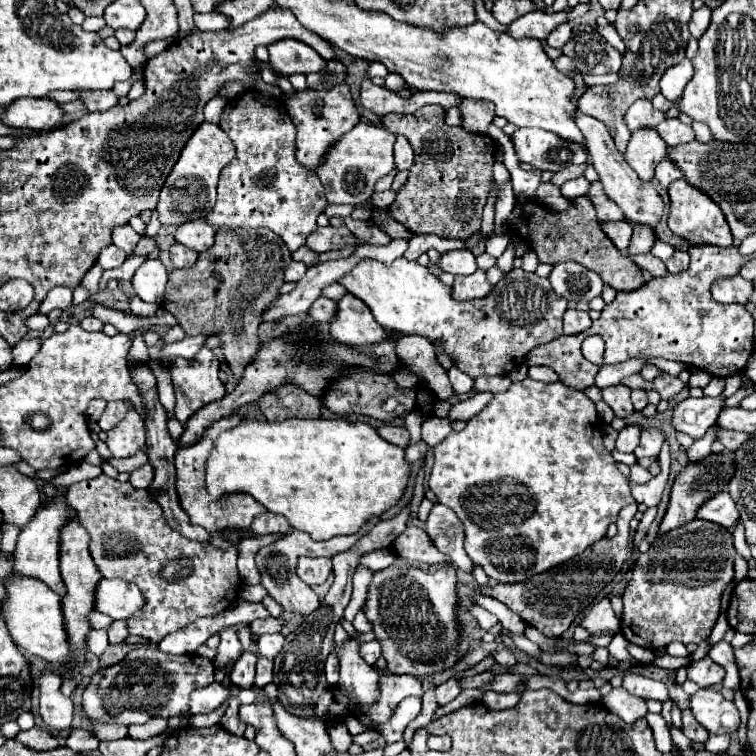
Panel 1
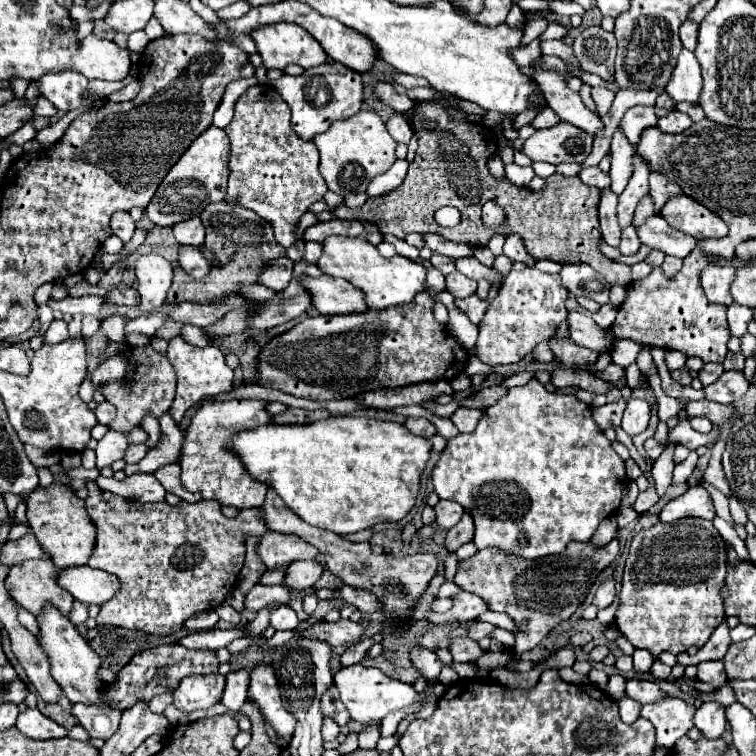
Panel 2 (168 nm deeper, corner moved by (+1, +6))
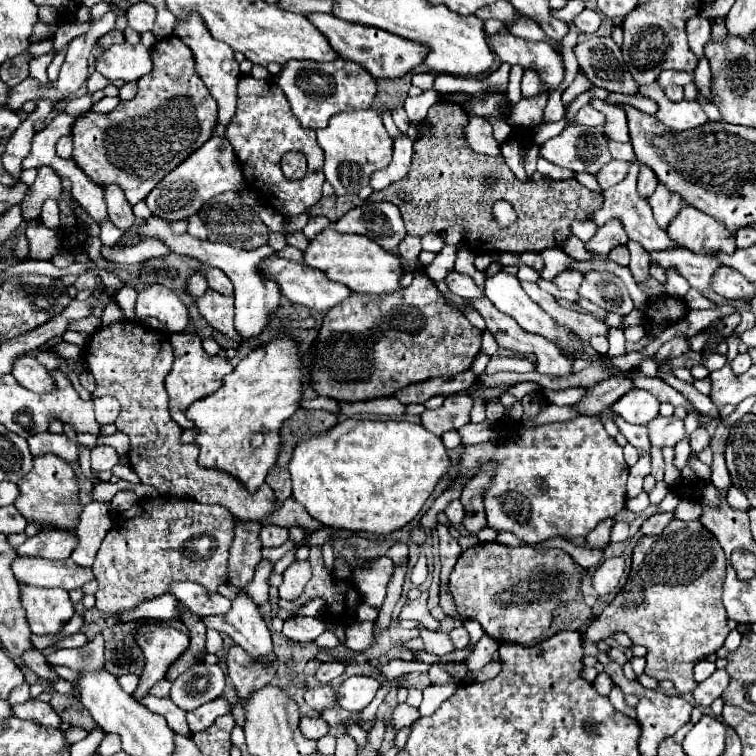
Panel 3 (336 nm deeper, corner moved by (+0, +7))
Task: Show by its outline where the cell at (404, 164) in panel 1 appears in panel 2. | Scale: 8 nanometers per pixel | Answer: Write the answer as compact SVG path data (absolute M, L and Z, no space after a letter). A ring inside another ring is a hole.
M398 112L386 122L386 128L388 128L390 136L396 142L404 142L404 144L408 144L410 138L412 138L412 134L414 134L412 128L410 128L410 124L408 124L408 120L402 114L398 114Z

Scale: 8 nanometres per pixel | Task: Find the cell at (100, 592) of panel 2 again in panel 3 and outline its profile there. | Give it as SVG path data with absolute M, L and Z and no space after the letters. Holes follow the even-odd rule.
M15 557L11 569L21 585L33 587L63 587L73 591L93 579L93 571L79 567L73 559L59 563L37 557Z

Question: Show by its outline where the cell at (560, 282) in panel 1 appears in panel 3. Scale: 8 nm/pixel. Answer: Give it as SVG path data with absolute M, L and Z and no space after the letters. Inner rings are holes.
M591 271L585 275L579 293L587 297L591 303L605 307L617 315L627 315L635 309L625 283L607 271Z

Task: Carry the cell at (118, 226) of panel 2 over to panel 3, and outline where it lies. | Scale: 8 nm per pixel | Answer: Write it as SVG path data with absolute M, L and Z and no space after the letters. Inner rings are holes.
M111 185L111 187L105 187L105 203L107 203L107 215L109 219L115 223L115 227L119 227L121 231L129 231L135 223L135 217L133 217L133 211L131 211L131 205L127 205L127 199L123 195L123 191L119 189L119 185Z

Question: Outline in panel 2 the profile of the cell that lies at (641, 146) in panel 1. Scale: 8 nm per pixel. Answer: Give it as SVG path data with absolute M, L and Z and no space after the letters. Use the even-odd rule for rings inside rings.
M634 152L632 156L632 164L634 164L634 172L628 180L626 190L620 194L620 202L618 202L618 220L620 220L620 228L630 226L630 220L634 216L636 204L648 196L650 188L648 188L648 176L650 176L650 164L646 160L642 160L642 156L638 156L638 152Z

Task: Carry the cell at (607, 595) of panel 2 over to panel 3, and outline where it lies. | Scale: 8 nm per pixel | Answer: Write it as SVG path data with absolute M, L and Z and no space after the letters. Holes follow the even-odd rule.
M623 557L605 559L605 561L597 567L597 571L595 571L595 575L593 575L593 587L595 587L595 591L597 591L601 597L609 595L609 593L615 589L615 585L619 583L623 571L625 571L625 559L623 559Z

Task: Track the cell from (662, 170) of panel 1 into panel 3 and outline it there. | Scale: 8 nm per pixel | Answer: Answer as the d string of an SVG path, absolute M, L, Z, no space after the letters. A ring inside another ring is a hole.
M659 185L655 189L655 193L647 199L649 205L653 207L653 215L655 215L655 221L659 223L659 227L663 231L667 231L669 223L675 219L675 215L681 211L681 207L685 207L683 199L679 199L679 195L667 191L663 185Z

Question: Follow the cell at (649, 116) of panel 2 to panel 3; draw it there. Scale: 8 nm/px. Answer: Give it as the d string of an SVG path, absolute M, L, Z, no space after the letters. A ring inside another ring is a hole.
M591 97L589 103L605 115L605 135L607 135L607 139L627 143L629 141L629 129L627 129L625 111L617 105L607 105L597 97Z

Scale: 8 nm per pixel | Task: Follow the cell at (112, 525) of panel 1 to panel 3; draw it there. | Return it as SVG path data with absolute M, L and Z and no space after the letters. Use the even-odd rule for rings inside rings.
M175 497L139 499L129 509L129 529L123 525L125 517L107 533L93 563L99 583L95 607L103 615L111 617L133 609L145 599L159 597L167 593L169 583L179 579L201 583L209 591L217 591L221 583L227 583L227 555L235 521L225 507Z

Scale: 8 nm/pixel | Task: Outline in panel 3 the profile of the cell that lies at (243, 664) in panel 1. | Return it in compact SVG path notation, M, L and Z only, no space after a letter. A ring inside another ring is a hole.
M219 697L215 701L209 701L209 703L205 703L205 705L201 705L201 707L187 713L189 729L195 731L195 733L205 731L205 729L209 729L213 725L213 721L217 717L227 715L227 713L229 713L229 703L223 697Z

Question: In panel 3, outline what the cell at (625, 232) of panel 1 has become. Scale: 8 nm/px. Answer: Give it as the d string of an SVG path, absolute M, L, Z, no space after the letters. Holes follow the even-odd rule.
M629 241L627 247L629 247L629 251L631 251L631 265L629 265L629 269L631 269L631 273L633 273L633 279L635 279L637 285L639 285L639 283L645 283L645 281L649 279L651 257L649 257L649 253L647 253L639 243L635 243L635 241Z

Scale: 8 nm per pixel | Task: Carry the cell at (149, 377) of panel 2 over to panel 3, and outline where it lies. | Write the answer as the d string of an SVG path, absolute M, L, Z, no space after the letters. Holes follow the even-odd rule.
M127 319L111 325L101 325L99 331L89 337L89 343L83 349L83 361L97 383L93 397L111 395L121 403L121 415L115 425L131 439L127 457L131 469L139 475L141 483L153 485L165 497L193 499L197 503L209 505L217 503L229 509L237 519L245 521L255 519L261 523L279 523L285 529L299 525L307 533L323 527L295 499L287 499L281 509L271 511L275 495L267 483L263 483L257 491L251 493L233 475L227 475L219 469L205 469L197 463L199 445L181 443L183 429L177 427L169 417L163 379L167 377L167 371L171 371L173 347L165 331L155 331L143 323Z

